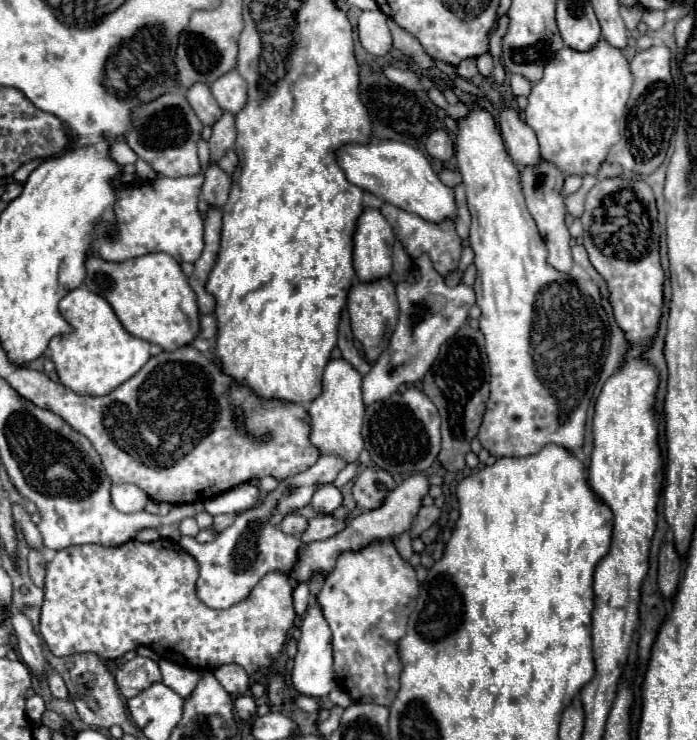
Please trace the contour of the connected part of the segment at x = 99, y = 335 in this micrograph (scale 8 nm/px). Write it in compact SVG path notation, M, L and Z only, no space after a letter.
M87 288L71 290L59 302L59 310L63 318L73 326L73 332L55 336L49 342L51 360L55 362L61 384L69 386L73 392L105 396L121 382L137 374L149 360L151 344L131 336L115 316L111 304L105 298L93 294L91 290Z

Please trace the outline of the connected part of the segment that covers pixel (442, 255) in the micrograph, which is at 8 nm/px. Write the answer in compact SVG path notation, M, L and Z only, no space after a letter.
M383 204L381 214L389 220L389 224L393 226L397 238L403 242L405 252L411 258L419 258L421 254L429 254L429 258L433 262L433 268L441 276L447 276L453 270L457 270L457 266L461 262L461 238L455 232L455 222L453 220L447 218L443 222L429 222L429 220L425 220L425 218L421 218L417 214L405 212L405 210L401 210L401 208L393 206L393 204Z

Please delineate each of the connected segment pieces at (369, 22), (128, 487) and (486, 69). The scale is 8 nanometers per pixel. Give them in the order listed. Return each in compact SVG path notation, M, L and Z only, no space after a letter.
M379 8L365 10L359 16L359 42L369 54L385 56L389 52L393 40L387 28L387 16Z
M121 484L111 488L111 500L119 512L141 512L145 508L147 494L133 484Z
M485 53L477 58L477 67L483 78L490 77L493 71L493 58L490 53Z

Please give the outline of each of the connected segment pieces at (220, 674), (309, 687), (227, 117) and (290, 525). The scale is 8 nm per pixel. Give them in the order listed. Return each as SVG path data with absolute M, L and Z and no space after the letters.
M227 664L227 666L219 666L215 672L215 678L221 682L221 686L233 694L233 696L239 696L239 694L245 694L249 690L247 682L249 682L249 676L247 672L237 666L237 664Z
M313 604L301 624L301 638L299 638L299 650L293 658L293 672L291 682L293 686L307 696L321 698L327 696L335 688L335 672L333 672L333 656L331 656L331 638L329 638L329 622L323 616L323 610L319 604Z
M223 112L221 118L213 124L213 134L209 138L211 146L211 162L217 162L227 150L235 144L235 116L231 112Z
M289 512L289 514L277 524L279 530L283 530L285 534L293 534L293 536L299 536L301 530L305 530L305 526L307 526L307 518L303 518L303 516L297 514L297 512Z

